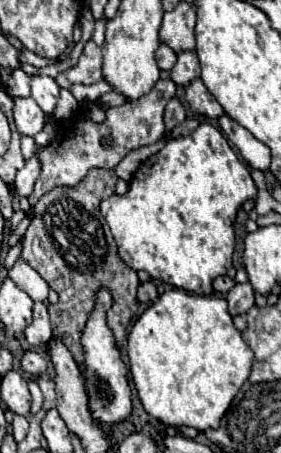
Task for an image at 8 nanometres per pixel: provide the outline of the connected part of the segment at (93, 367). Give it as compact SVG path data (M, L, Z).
M106 290L98 292L98 304L82 332L82 346L86 352L86 364L82 376L86 380L86 390L90 396L90 410L94 412L94 420L102 422L102 428L110 428L112 424L124 420L132 412L132 390L126 380L126 366L120 360L120 352L114 346L114 336L106 324L106 308L110 308L112 296Z

